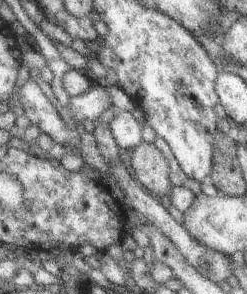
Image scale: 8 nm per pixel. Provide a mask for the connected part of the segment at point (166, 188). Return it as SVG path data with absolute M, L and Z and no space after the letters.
M140 142L133 147L129 168L136 182L157 197L168 195L173 184L168 177L169 163L152 142Z

